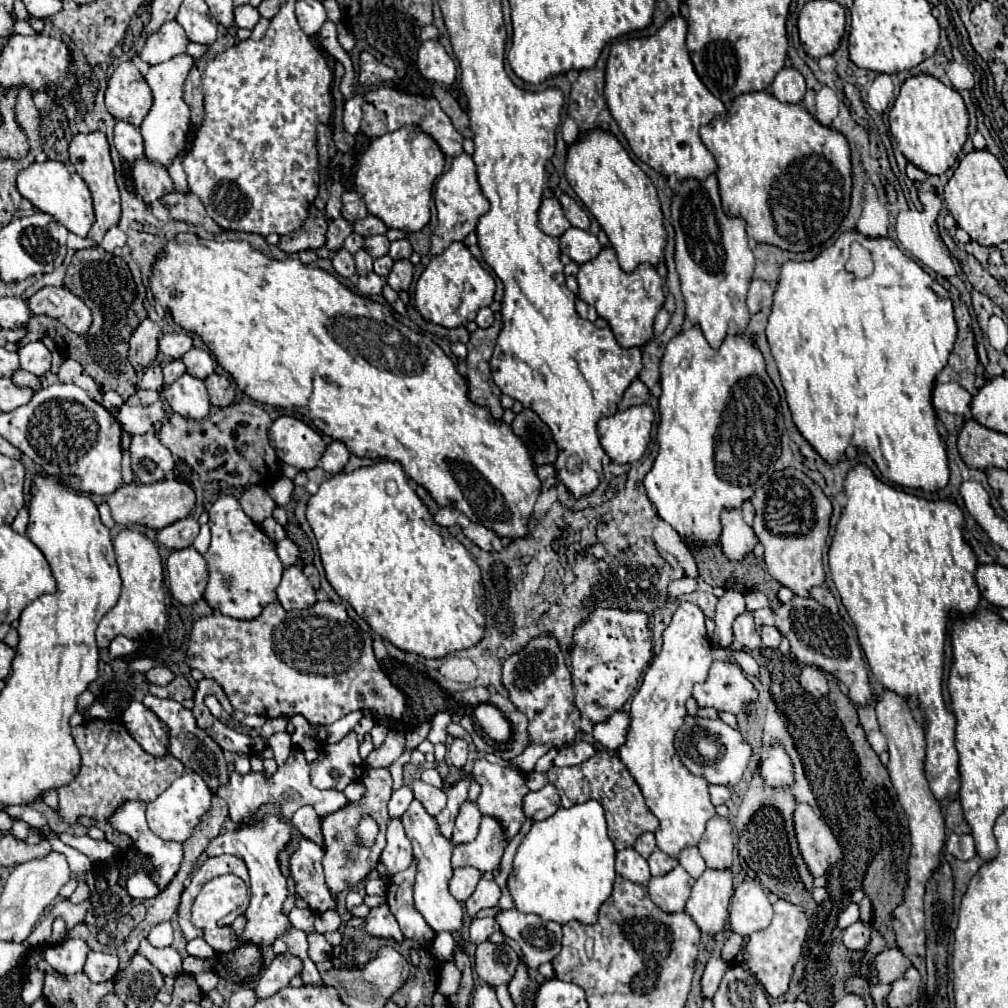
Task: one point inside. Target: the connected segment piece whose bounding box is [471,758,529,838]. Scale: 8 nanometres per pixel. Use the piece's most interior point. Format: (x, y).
(502, 789)

